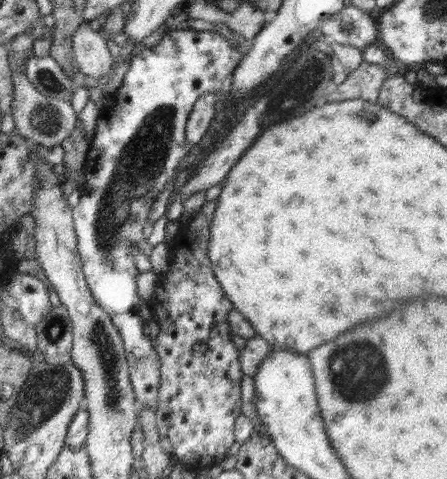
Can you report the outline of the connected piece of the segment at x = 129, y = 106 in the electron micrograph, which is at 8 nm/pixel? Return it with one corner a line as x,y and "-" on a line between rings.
182,29
182,30
168,30
166,31
163,38
153,47
146,47
135,54
131,58
129,69
124,76
122,84
115,86
114,90
107,96
105,106
102,109
102,121
97,123
96,128
92,134
92,142
88,154
86,155
86,162
82,169
85,183
81,186
81,197
80,203
75,205
72,209
72,218
74,223
74,230
77,236
77,247
78,252
82,261
82,270
86,277
91,293
95,301
101,306
101,308
109,314
113,325
117,328
117,331
121,333
123,339
125,357
128,363
128,373
130,376
131,388
133,388
135,397
141,406
149,408
153,413
156,412
156,399
158,396
158,389
161,387
161,362
159,361
158,354
155,352
154,343
144,335
143,325
144,319
142,317
143,299
137,294
138,284
136,283
137,275
139,273
136,268
136,261
134,258
135,252
147,243
147,237
145,237
144,229
147,225
147,220
154,201
157,201
159,194
166,188
166,185
176,176
178,172
183,169
186,165
185,160
193,149
193,146
187,141
186,138
186,123
188,120
189,113
191,113
195,102
198,97
205,93
219,93
227,92
231,85
231,74
234,69
238,66
240,59
243,56
243,52
246,47
242,46
238,48
235,44
232,44
227,38
221,36
218,32
212,32
209,30
198,31
194,29

